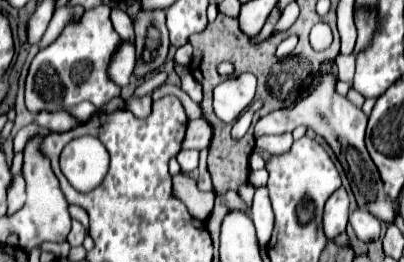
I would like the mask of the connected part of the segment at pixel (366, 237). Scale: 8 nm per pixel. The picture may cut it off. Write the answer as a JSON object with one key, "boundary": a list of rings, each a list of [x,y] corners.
{"boundary":[[[356,209],[350,219],[352,219],[352,229],[354,229],[354,233],[356,233],[356,237],[360,241],[372,243],[372,241],[380,239],[380,227],[382,227],[382,223],[376,217],[372,217],[368,211]]]}

